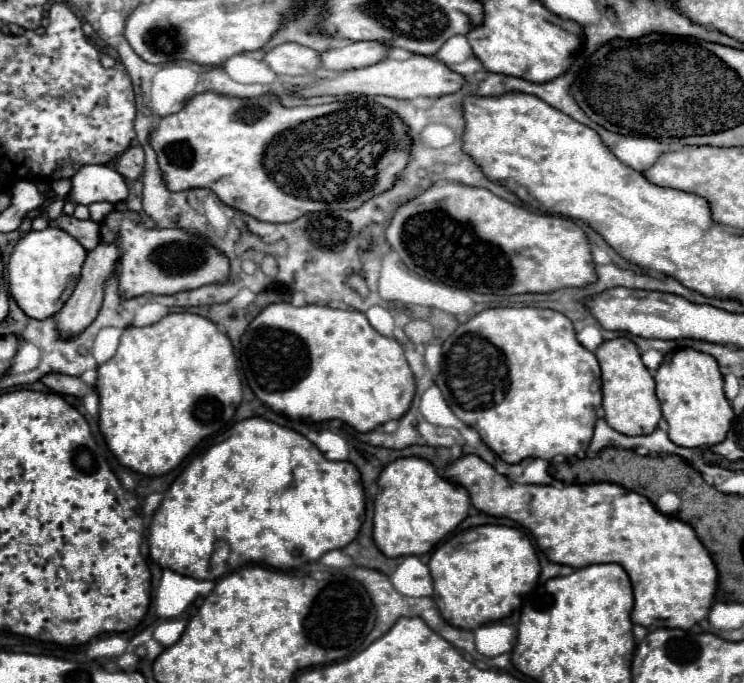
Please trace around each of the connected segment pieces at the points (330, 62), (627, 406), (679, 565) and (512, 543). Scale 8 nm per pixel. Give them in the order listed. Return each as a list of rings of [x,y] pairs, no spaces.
[[[358,41],[358,43],[338,47],[338,49],[324,51],[322,67],[336,69],[336,71],[370,67],[370,65],[386,59],[388,53],[390,53],[390,47],[386,47],[380,41]]]
[[[618,337],[612,341],[604,341],[596,349],[596,357],[602,367],[602,407],[608,425],[624,435],[650,435],[660,421],[662,411],[654,391],[654,377],[644,367],[638,347],[628,337]]]
[[[478,455],[460,457],[456,463],[452,463],[444,471],[444,477],[452,483],[466,487],[470,493],[472,505],[478,511],[484,511],[494,517],[508,517],[520,523],[522,527],[526,527],[536,537],[538,547],[554,563],[570,565],[574,569],[580,569],[592,563],[622,565],[634,587],[632,623],[638,623],[644,627],[650,627],[650,625],[678,627],[688,631],[690,627],[694,627],[696,623],[708,617],[708,611],[716,595],[716,585],[718,585],[718,571],[710,553],[704,549],[704,545],[696,537],[696,531],[688,523],[672,515],[660,513],[644,495],[638,495],[614,483],[564,485],[560,489],[552,485],[520,485],[496,473],[496,469],[484,463]]]
[[[480,525],[466,531],[456,533],[448,541],[436,547],[436,551],[430,557],[430,573],[434,579],[434,599],[442,613],[442,617],[460,629],[476,629],[480,625],[486,625],[490,621],[498,621],[508,617],[520,607],[514,607],[512,599],[524,597],[529,594],[538,581],[540,575],[540,563],[538,555],[530,543],[530,539],[520,533],[514,527],[506,525]]]

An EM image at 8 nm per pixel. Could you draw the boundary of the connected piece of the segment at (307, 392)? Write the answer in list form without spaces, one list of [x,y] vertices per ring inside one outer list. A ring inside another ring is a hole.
[[[322,301],[320,305],[304,307],[294,307],[292,303],[268,305],[248,325],[242,337],[240,365],[256,397],[270,409],[309,424],[340,419],[354,429],[366,433],[384,425],[390,419],[400,419],[408,411],[415,396],[414,391],[415,394],[417,392],[414,387],[416,380],[408,367],[403,346],[396,339],[390,339],[394,337],[394,317],[388,309],[374,305],[366,311],[366,315],[360,311],[342,309],[348,309],[348,305],[340,301]]]

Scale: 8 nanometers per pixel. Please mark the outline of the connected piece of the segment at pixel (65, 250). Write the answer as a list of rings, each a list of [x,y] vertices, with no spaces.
[[[46,227],[42,231],[28,231],[14,245],[8,261],[10,293],[14,301],[32,319],[46,319],[50,315],[56,315],[72,295],[84,259],[86,249],[64,229]]]

